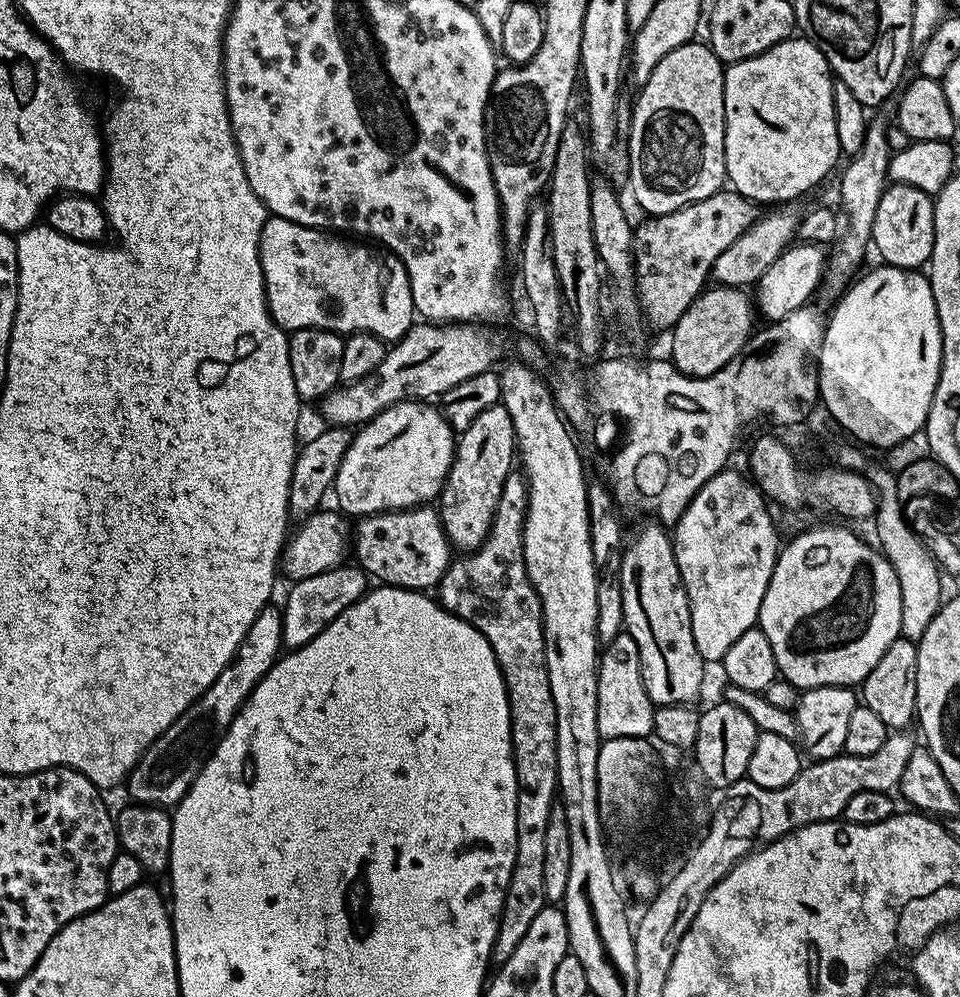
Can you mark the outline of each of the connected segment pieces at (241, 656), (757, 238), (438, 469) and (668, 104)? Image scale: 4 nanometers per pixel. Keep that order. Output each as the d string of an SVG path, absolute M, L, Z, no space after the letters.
M275 606L263 608L254 618L254 626L246 630L246 638L238 646L234 658L218 674L218 678L159 738L142 754L128 774L126 789L137 804L175 806L190 790L194 778L202 770L216 743L226 734L230 722L240 713L246 698L282 655L284 617Z
M796 206L765 211L768 212L765 216L763 213L741 236L734 238L730 250L722 250L718 262L714 262L711 279L725 288L747 289L759 284L762 274L766 274L766 270L770 270L770 266L774 266L774 262L778 262L782 253L797 239L796 231L802 219L802 212L792 207Z
M403 400L394 406L383 408L353 435L338 466L334 497L340 503L339 511L349 517L352 515L352 518L363 518L375 516L378 512L398 512L402 508L431 505L444 490L444 482L456 454L456 442L457 437L452 427L435 403Z
M693 42L678 46L678 50L670 50L658 66L650 74L650 78L639 89L640 97L636 104L631 105L632 110L632 129L626 133L628 140L628 188L632 191L632 196L636 199L638 207L648 216L661 216L670 214L679 208L690 206L702 198L710 198L715 192L721 191L726 184L726 173L724 170L724 69L725 65L720 63L717 56L712 53L711 47L707 43L699 44Z

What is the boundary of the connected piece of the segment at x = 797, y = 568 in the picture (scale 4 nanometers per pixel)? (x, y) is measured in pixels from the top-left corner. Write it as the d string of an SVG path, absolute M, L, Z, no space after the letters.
M812 528L781 547L766 598L762 598L758 627L770 638L777 673L797 690L863 685L870 670L878 666L878 658L901 635L898 574L884 553L871 546L863 544L848 528Z

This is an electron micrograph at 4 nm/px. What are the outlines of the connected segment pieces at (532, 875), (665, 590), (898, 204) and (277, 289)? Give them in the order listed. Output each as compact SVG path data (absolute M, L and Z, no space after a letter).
M514 470L506 478L504 489L502 490L502 498L498 498L498 506L494 514L494 522L490 526L488 536L482 542L482 546L475 549L471 553L472 556L465 564L457 563L455 566L449 567L446 574L442 574L438 585L438 602L447 612L452 612L458 618L462 618L466 622L470 622L470 626L474 626L486 638L486 642L490 642L490 646L494 650L494 658L498 662L498 666L504 675L504 685L508 691L508 705L510 706L510 718L512 719L512 761L516 767L516 857L514 858L514 866L510 874L510 882L508 889L504 895L504 909L500 911L500 928L496 932L496 941L492 947L492 955L490 957L493 965L499 966L504 964L510 958L510 954L514 954L514 949L518 946L518 942L522 942L522 938L526 938L526 930L530 930L530 922L534 922L534 914L538 914L538 910L546 907L544 898L544 887L542 886L542 877L545 876L543 868L546 867L546 826L550 823L550 814L558 800L558 750L556 749L556 715L554 714L554 694L550 694L550 678L546 670L546 654L544 653L544 607L540 605L538 594L534 590L534 586L528 577L526 570L526 562L524 561L524 514L528 510L528 498L526 495L526 484L522 479L521 473Z
M656 522L648 525L627 541L620 558L622 610L624 627L638 642L642 662L642 682L653 705L686 704L700 696L706 662L694 646L690 630L690 606L676 561L676 545L667 527Z
M892 184L884 189L874 214L871 243L885 265L920 270L931 261L934 250L933 203L933 197L914 186Z
M269 215L260 231L259 243L268 315L278 327L289 333L302 328L321 328L341 334L369 332L385 342L402 339L414 323L412 291L406 266L387 251L377 250L364 242L351 244L348 240L351 239L341 238L322 228L307 228L281 216Z

